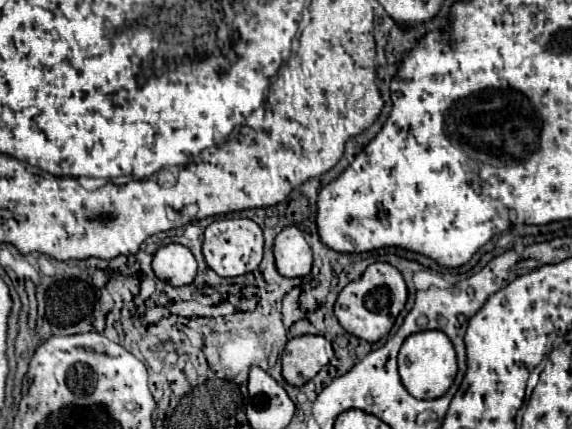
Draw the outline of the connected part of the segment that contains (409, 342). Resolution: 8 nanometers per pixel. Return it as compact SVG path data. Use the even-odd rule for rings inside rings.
M421 331L409 335L399 349L399 375L409 395L417 399L437 399L453 383L457 375L455 349L443 331Z

